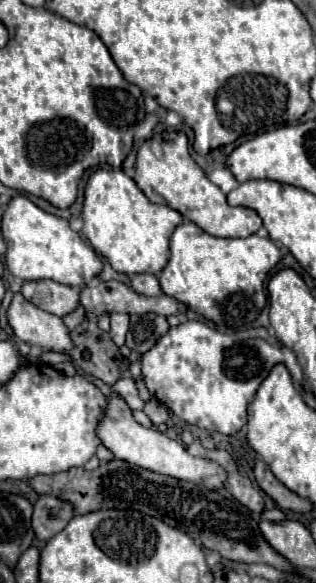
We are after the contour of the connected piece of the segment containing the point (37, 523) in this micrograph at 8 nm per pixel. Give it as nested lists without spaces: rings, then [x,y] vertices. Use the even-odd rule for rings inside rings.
[[[43,495],[33,509],[33,531],[39,541],[49,541],[73,517],[73,507],[53,495]]]

